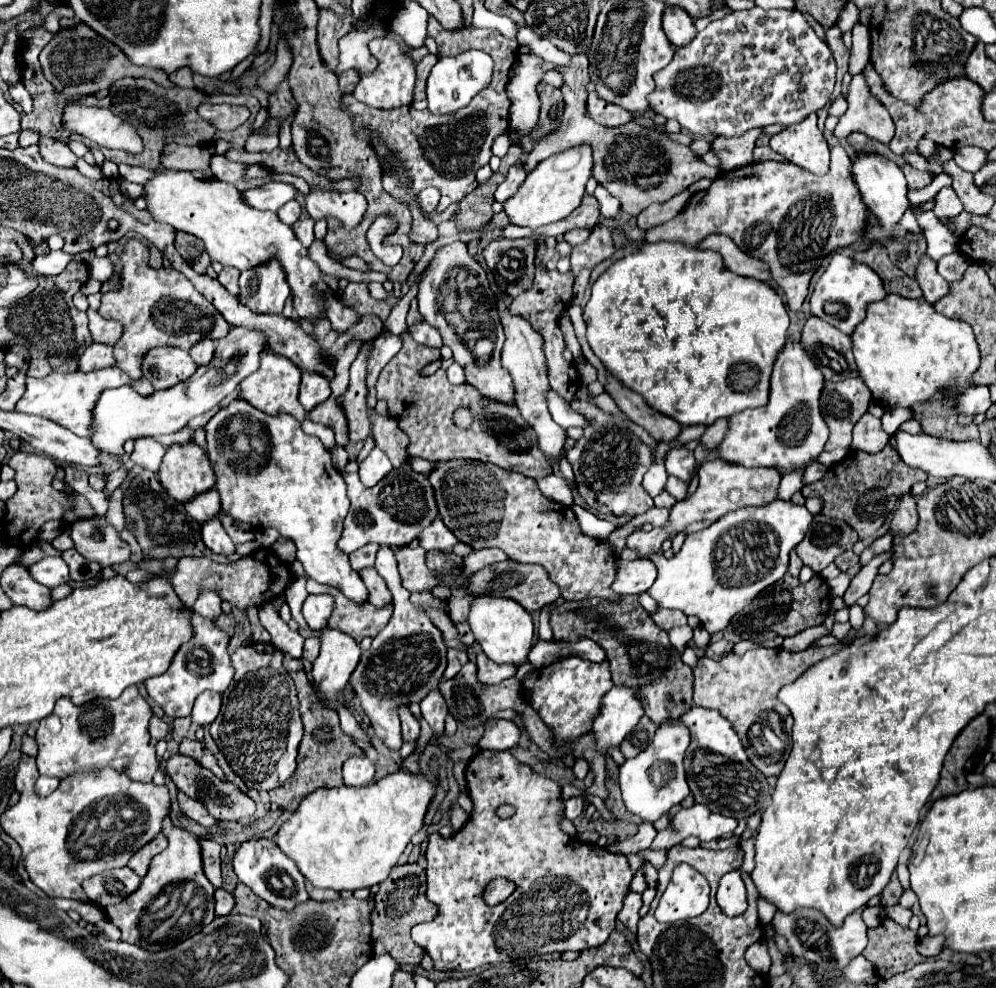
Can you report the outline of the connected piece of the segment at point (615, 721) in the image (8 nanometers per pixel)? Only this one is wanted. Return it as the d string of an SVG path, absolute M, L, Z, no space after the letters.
M613 687L601 699L599 715L591 723L591 735L595 735L595 749L605 757L609 779L617 779L619 765L611 757L611 749L617 747L625 735L643 717L643 707L639 705L633 689Z

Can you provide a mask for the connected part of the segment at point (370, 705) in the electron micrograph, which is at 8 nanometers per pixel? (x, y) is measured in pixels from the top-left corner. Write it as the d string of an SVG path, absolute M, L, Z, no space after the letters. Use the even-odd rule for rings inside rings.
M381 547L375 559L377 573L385 579L391 595L395 611L383 631L373 637L373 643L367 651L361 653L359 665L351 673L349 685L355 691L355 697L361 703L361 709L371 721L375 735L389 747L399 749L401 741L401 727L399 727L399 707L409 705L411 701L421 701L427 693L439 687L439 681L445 673L447 659L445 659L445 643L443 633L431 623L423 609L417 609L409 601L409 591L403 589L397 561L391 547Z

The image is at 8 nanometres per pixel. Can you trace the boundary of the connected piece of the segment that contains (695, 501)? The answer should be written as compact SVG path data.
M723 459L705 461L699 465L699 487L697 491L677 501L671 509L671 521L667 527L653 527L651 531L637 529L627 537L627 547L633 549L639 557L647 557L661 549L661 543L667 537L675 537L679 531L683 533L697 533L699 529L709 527L713 521L723 517L729 511L749 507L749 505L765 505L777 499L777 485L779 485L779 471L773 467L739 467L735 463L727 463Z

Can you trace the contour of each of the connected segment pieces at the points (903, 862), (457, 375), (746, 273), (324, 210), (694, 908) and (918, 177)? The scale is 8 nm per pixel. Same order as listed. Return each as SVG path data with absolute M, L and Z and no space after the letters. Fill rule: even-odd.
M907 847L902 851L898 864L897 864L897 867L896 867L896 873L898 875L900 883L902 884L904 890L910 888L909 887L910 874L909 874L909 870L907 868L909 854L911 854L911 850L909 847Z
M451 363L447 369L447 377L451 383L465 383L465 371L459 363Z
M709 235L705 237L697 249L711 249L711 251L717 251L723 261L725 261L725 267L737 275L743 275L743 277L753 277L753 279L759 279L759 281L769 281L769 269L763 261L759 259L753 259L749 257L747 253L743 253L727 235Z
M311 191L305 197L305 207L315 221L333 217L343 223L345 231L351 231L361 223L363 213L367 209L367 199L359 191Z
M679 863L673 869L671 881L659 899L655 919L661 923L685 922L701 915L709 907L709 883L707 879L689 867Z
M901 163L899 167L901 167L901 171L905 173L905 177L907 177L907 187L909 187L911 191L923 189L923 187L927 187L927 185L933 181L933 175L931 175L931 173L927 173L927 171L917 171L917 169L911 167L909 163Z

